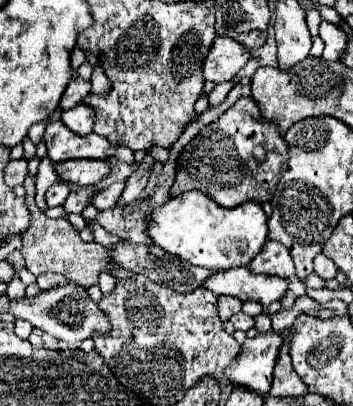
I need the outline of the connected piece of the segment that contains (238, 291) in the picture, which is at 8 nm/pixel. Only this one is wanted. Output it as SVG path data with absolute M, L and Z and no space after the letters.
M245 267L221 271L209 277L209 281L205 281L203 287L211 289L215 295L233 295L241 301L257 301L265 307L269 307L275 301L281 301L287 293L285 279L253 275Z

